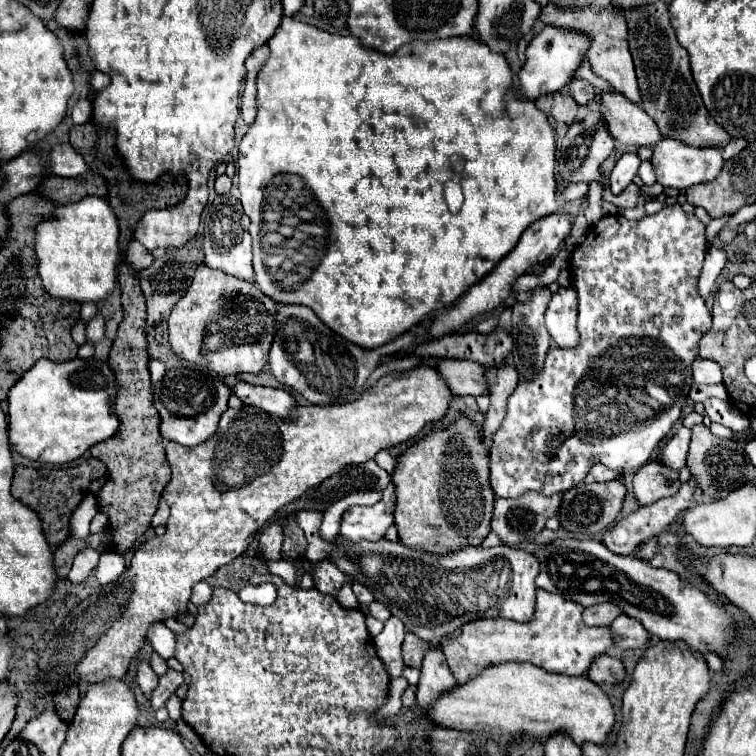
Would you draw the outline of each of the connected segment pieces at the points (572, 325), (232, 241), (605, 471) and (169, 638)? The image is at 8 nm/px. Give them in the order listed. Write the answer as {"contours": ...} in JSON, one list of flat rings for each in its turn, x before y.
{"contours":[[[558,288,546,310,546,328,558,348,578,346,578,298,574,288]],[[218,194,202,214,202,230,204,230,202,238,206,252,204,262,210,268,218,268,232,276,252,280,252,244,250,244,248,224,250,220,242,210,240,200,234,194]],[[596,464,596,466,588,472,588,476,584,478,584,482,586,482,586,484,592,484,592,482,608,482,608,480,616,480,618,476,620,476,618,472,610,470,610,468,606,468,606,466]],[[162,622,160,624,152,624,148,630,148,642,152,644,152,648,164,658,172,658,174,656,174,648,176,648,176,634,166,628]]]}

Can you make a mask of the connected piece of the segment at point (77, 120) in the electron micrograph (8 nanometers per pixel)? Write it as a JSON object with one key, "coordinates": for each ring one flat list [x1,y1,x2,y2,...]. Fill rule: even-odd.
{"coordinates":[[88,99,79,100,71,110,71,118,75,125,88,122,92,115,92,105]]}

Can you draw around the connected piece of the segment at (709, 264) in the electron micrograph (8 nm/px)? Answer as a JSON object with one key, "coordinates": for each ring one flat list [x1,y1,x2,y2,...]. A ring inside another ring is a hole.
{"coordinates":[[720,248,708,250,706,262,704,262,704,268,702,268,702,274,700,274,700,282,698,282,698,290,704,298,710,294,712,284,718,278,718,274,724,270,726,262,728,262,728,256,726,256,724,250,720,250]]}

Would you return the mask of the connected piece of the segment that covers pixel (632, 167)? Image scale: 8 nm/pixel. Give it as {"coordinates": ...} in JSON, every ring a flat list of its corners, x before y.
{"coordinates":[[634,152,622,154,622,158,616,162,616,166,610,174,610,188,614,194,620,194,624,190,624,186,628,186,632,182,632,178,638,172,638,166,640,166,640,158]]}

